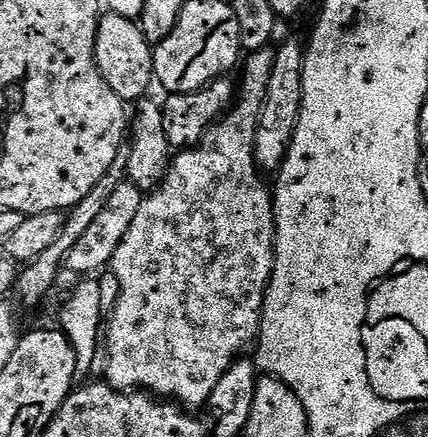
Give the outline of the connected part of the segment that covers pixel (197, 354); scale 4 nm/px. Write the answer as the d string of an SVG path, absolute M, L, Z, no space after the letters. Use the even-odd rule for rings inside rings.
M274 48L257 49L248 56L251 57L248 61L246 58L242 62L243 82L241 80L238 82L237 100L226 114L211 126L210 131L195 148L184 149L174 154L171 168L167 170L167 177L158 189L144 196L141 211L137 211L137 219L133 219L133 227L129 227L121 247L117 247L113 270L115 269L115 277L119 280L119 298L115 301L115 310L112 313L110 310L109 324L105 329L105 347L107 343L105 381L115 389L146 391L156 398L170 399L184 407L206 406L213 395L213 389L217 387L217 383L221 383L221 377L229 371L233 362L240 360L242 353L239 352L259 336L259 324L263 322L263 300L267 294L267 285L271 281L271 273L275 269L275 202L272 190L263 182L264 174L255 161L255 133L259 129L259 116L267 98L270 76L273 75L275 55Z

